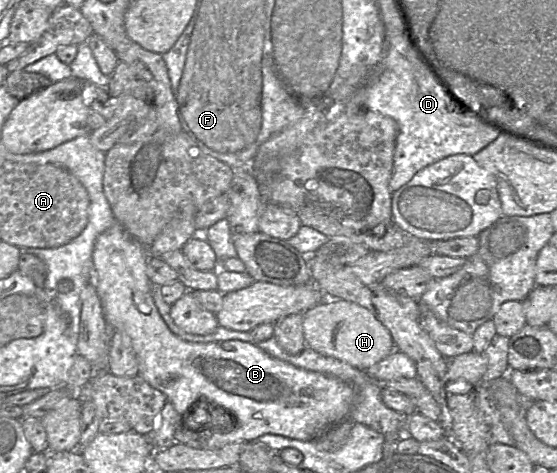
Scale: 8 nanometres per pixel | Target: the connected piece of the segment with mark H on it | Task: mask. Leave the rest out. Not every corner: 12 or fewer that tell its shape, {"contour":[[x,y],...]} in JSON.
{"contour":[[368,309],[304,312],[307,347],[361,371],[396,351]]}

